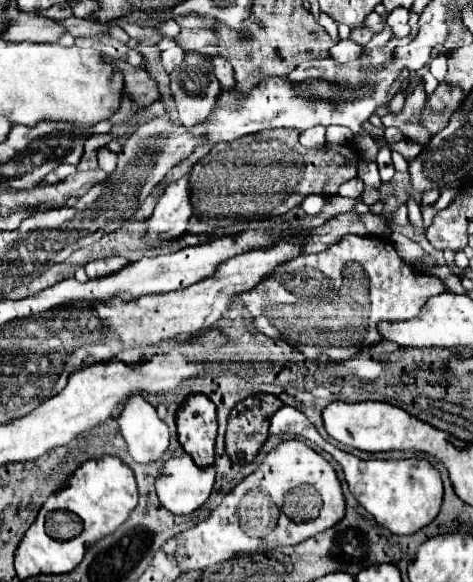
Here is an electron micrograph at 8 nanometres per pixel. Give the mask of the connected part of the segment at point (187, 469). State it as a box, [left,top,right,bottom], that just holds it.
[156,454,214,514]

